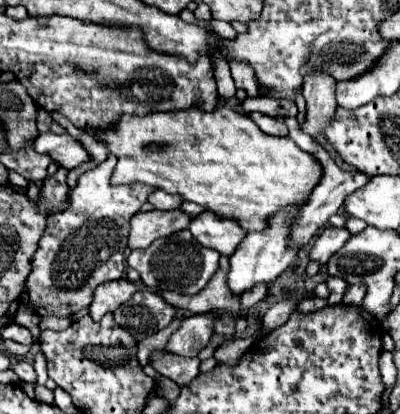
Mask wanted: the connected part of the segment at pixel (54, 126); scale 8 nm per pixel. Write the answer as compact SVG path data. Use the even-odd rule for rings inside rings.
M38 108L37 128L39 131L51 131L56 134L65 133L65 129L55 122L50 114L41 108Z

